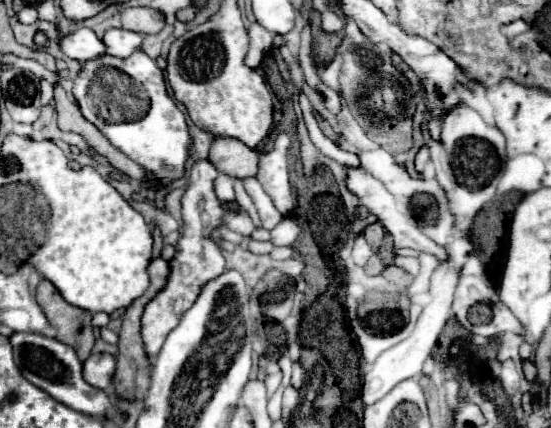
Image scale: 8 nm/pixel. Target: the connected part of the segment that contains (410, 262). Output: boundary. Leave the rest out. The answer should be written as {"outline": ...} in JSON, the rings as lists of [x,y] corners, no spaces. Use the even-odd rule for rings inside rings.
{"outline":[[[395,257],[395,265],[407,269],[411,275],[419,273],[419,261],[417,261],[417,257]]]}

